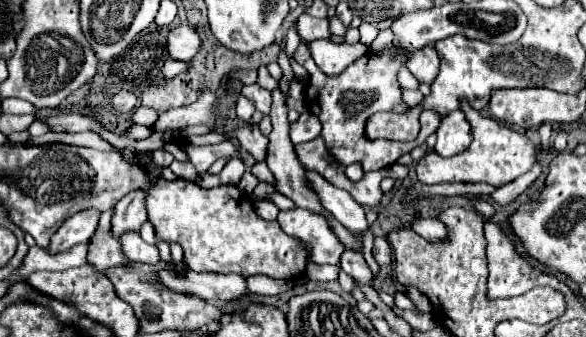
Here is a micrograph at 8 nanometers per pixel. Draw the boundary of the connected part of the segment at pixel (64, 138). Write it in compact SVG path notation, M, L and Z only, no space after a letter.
M91 129L87 131L77 131L77 133L47 133L41 137L33 137L27 144L42 145L47 143L61 142L69 145L79 145L90 147L99 151L110 151L114 147L100 135Z

